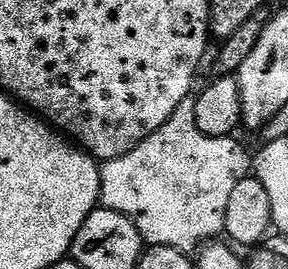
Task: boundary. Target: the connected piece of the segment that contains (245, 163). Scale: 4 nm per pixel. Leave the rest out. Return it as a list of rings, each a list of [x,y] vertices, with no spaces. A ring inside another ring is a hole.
[[[188,94],[184,97],[184,101],[180,101],[180,105],[176,109],[176,113],[172,113],[172,117],[165,123],[164,125],[160,125],[160,129],[156,129],[156,133],[152,133],[151,135],[144,140],[140,145],[136,145],[136,149],[132,149],[127,155],[122,155],[119,159],[107,159],[105,162],[101,164],[100,170],[102,172],[102,197],[100,200],[101,206],[107,207],[110,211],[119,211],[124,217],[128,217],[128,221],[132,221],[132,225],[136,225],[136,229],[139,233],[142,234],[142,242],[143,244],[152,246],[152,247],[171,247],[172,249],[176,249],[177,251],[184,251],[187,253],[194,253],[199,250],[203,245],[217,240],[219,236],[223,234],[226,230],[226,218],[228,217],[228,201],[232,198],[232,189],[236,189],[236,185],[242,179],[247,178],[251,174],[252,171],[252,155],[251,152],[246,152],[244,148],[241,147],[240,144],[237,143],[237,138],[234,137],[208,137],[204,133],[200,133],[200,129],[196,129],[196,113],[194,112],[194,100],[195,96],[193,94]]]

